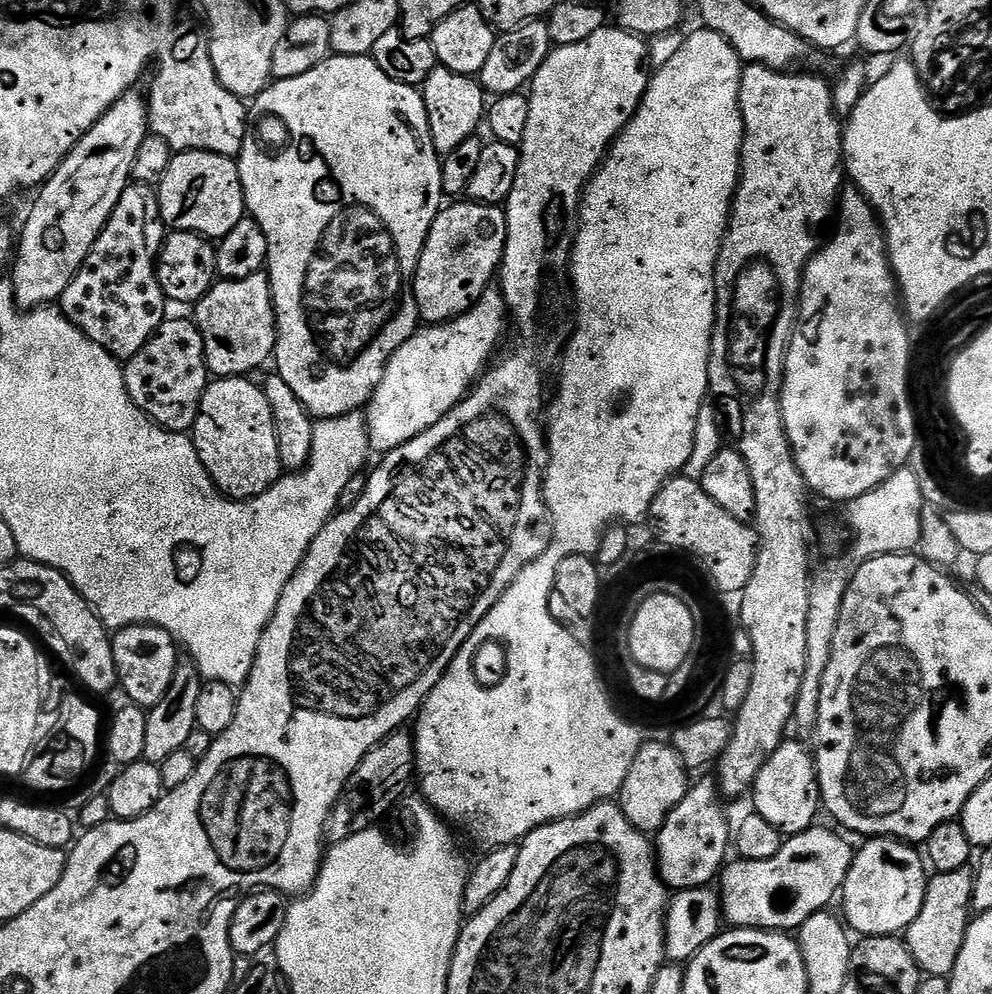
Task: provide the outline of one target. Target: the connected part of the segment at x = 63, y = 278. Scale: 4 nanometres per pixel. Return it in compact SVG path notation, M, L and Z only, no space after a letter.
M140 90L127 92L122 98L118 98L114 106L110 106L110 110L102 114L100 121L68 151L62 163L39 189L40 197L33 202L32 209L25 218L24 229L18 232L18 247L15 249L14 263L10 268L12 297L16 299L17 308L31 310L55 305L66 290L66 286L70 286L70 282L78 274L98 234L102 234L112 211L128 189L132 180L134 157L138 155L138 146L142 146L142 142L150 134L148 105L145 100L145 93Z

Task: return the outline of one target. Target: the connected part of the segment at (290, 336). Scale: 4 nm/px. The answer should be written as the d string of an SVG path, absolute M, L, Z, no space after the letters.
M329 55L327 60L314 66L314 70L298 74L298 78L273 79L263 92L255 96L246 112L244 141L238 163L247 215L256 220L258 226L262 226L262 234L266 234L266 271L276 315L275 375L280 376L290 390L294 390L298 402L302 402L313 417L341 416L361 411L372 399L378 382L382 382L382 374L390 358L417 332L421 323L412 293L412 280L416 277L416 267L430 234L430 226L446 200L440 169L442 156L432 141L423 95L413 85L386 78L371 55Z

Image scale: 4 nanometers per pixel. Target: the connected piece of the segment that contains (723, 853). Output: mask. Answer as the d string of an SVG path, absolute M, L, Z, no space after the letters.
M715 779L700 780L697 784L695 781L689 787L686 798L678 802L659 832L655 833L656 871L665 888L706 888L719 877L729 859L730 845L734 840L733 829L730 824L728 828L728 816L720 800L722 793Z

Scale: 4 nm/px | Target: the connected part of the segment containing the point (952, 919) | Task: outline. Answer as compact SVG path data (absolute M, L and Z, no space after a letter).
M971 867L938 872L929 879L922 910L918 910L918 918L914 918L906 930L908 949L924 976L951 977L958 962L958 954L962 954L966 930L974 916L972 895L975 881Z

